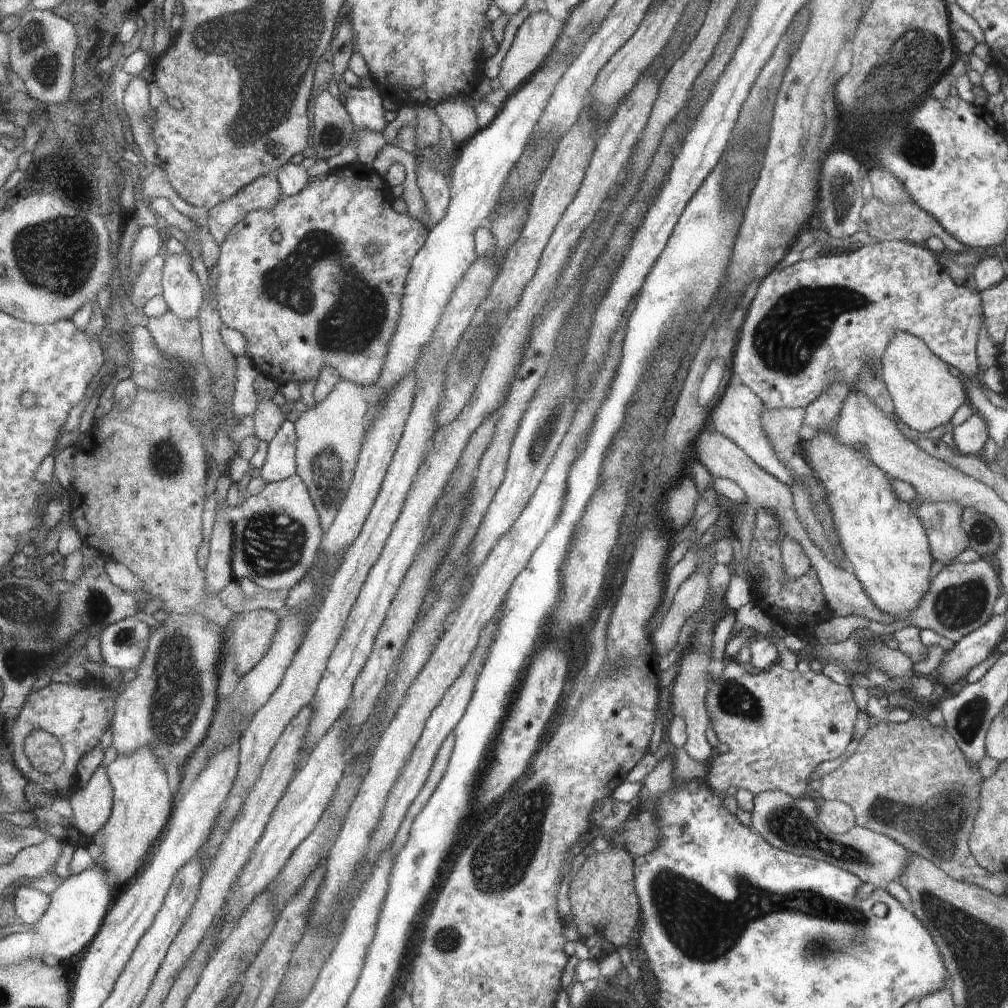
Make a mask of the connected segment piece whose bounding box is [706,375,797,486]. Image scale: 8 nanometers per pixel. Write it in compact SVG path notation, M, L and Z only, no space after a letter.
M732 375L719 401L720 402L714 407L714 410L712 410L712 414L708 416L706 428L712 428L713 431L717 431L719 434L726 436L726 438L734 442L748 458L751 458L756 466L769 472L780 482L788 486L793 485L793 480L797 475L794 474L792 470L788 470L779 457L776 456L774 444L772 444L772 440L768 440L768 434L764 432L764 426L762 426L762 410L764 410L764 406L760 398L754 394L752 390L749 390L742 384L742 380L740 380L738 376Z

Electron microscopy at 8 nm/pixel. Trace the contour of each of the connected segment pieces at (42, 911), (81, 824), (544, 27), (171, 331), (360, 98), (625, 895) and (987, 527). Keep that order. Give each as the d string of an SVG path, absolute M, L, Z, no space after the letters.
M20 886L16 887L17 891L12 895L8 895L7 898L11 898L15 904L15 912L20 921L27 923L38 924L40 919L51 910L52 898L49 894L46 894L43 890L40 890L36 886Z
M98 768L84 788L71 796L76 825L94 838L108 824L115 805L115 788L108 768Z
M536 12L528 16L524 23L518 28L516 32L514 42L502 64L500 66L500 74L498 74L498 79L502 83L502 88L508 93L508 96L512 96L516 93L516 90L544 64L546 56L552 52L552 48L556 46L556 40L560 36L560 30L562 30L562 22L554 20L552 16L546 12Z
M172 309L159 317L151 317L148 327L159 344L170 356L183 361L199 361L204 358L201 320L184 320Z
M350 87L345 97L345 107L353 122L354 131L366 127L383 132L388 122L384 119L383 94L372 87Z
M610 847L601 853L595 852L569 875L565 900L567 917L574 921L582 942L589 948L594 960L624 946L636 928L636 916L641 914L639 897L632 886L632 856L624 850Z
M963 508L961 520L964 532L970 538L970 548L982 558L994 558L1002 541L1000 528L988 514L978 512L976 508Z

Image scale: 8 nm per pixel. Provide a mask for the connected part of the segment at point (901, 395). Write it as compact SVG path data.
M896 332L895 339L892 340L892 344L888 344L888 350L882 356L881 366L882 379L893 403L893 417L900 419L906 426L918 433L928 432L942 424L948 424L958 408L961 410L969 408L967 381L964 376L961 376L957 369L952 367L952 364L940 360L924 341L912 334Z

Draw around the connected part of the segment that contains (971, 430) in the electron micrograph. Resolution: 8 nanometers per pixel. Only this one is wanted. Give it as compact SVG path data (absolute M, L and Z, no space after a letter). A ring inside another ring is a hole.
M973 413L970 418L954 428L953 440L956 450L962 455L973 455L985 448L989 432L983 418Z

